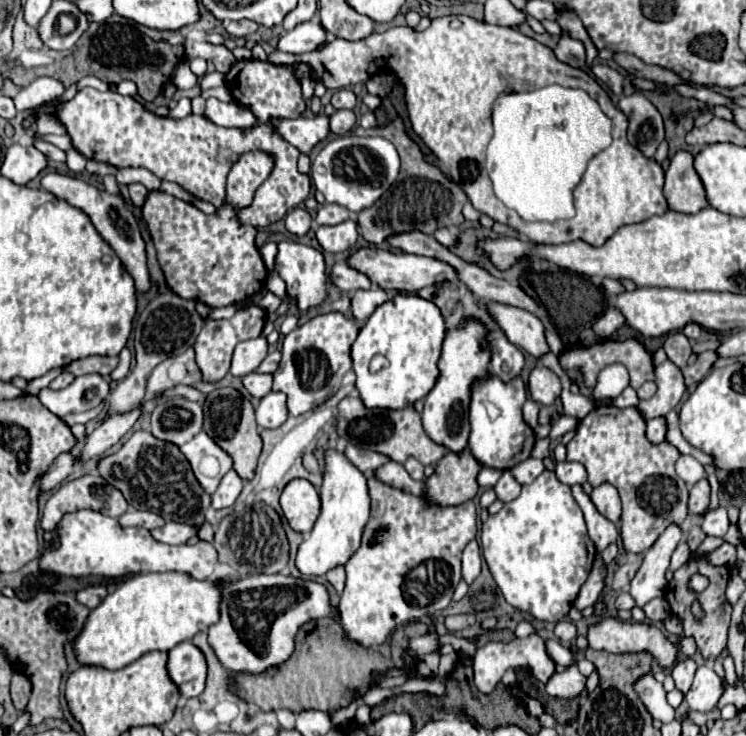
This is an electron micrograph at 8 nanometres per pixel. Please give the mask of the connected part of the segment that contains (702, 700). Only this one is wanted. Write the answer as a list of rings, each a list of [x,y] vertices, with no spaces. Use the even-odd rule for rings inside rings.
[[[701,665],[695,673],[695,681],[685,695],[685,701],[689,703],[689,709],[693,711],[713,711],[719,697],[723,695],[723,679],[707,665]]]

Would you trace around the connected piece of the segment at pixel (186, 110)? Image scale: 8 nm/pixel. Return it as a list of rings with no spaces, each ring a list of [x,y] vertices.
[[[181,97],[179,103],[177,103],[177,107],[169,111],[169,117],[181,119],[181,117],[187,117],[189,113],[191,113],[191,99],[189,97]]]

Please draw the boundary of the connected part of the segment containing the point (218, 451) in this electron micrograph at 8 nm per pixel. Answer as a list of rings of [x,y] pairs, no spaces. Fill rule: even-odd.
[[[205,431],[181,445],[181,453],[189,459],[197,481],[209,491],[209,495],[213,495],[221,477],[233,467],[231,457]]]

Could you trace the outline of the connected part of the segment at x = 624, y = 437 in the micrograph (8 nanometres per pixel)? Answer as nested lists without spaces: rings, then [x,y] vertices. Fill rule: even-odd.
[[[599,405],[583,417],[575,437],[567,443],[567,461],[577,461],[587,469],[587,481],[593,487],[611,483],[621,497],[621,539],[627,553],[647,551],[669,525],[681,525],[687,517],[689,491],[675,473],[677,447],[669,441],[653,445],[645,437],[645,419],[637,407],[619,409]]]

